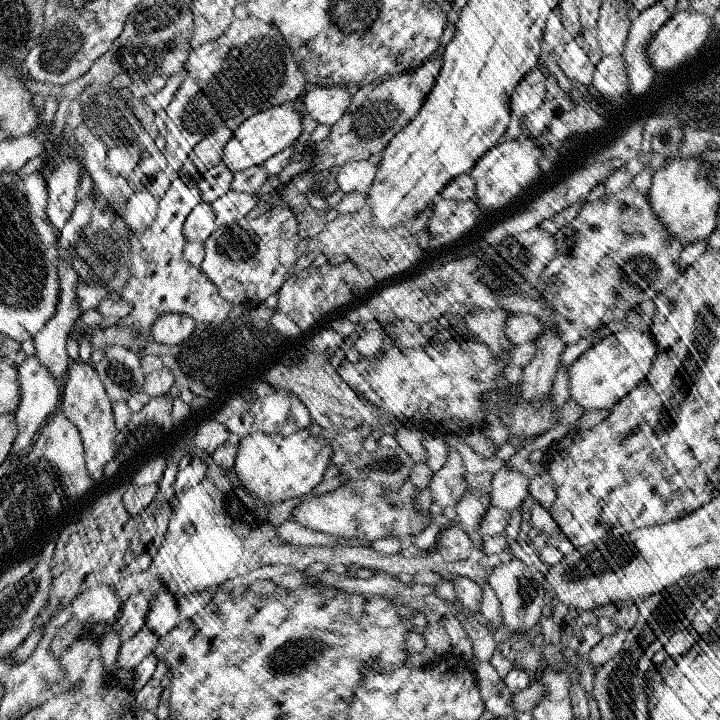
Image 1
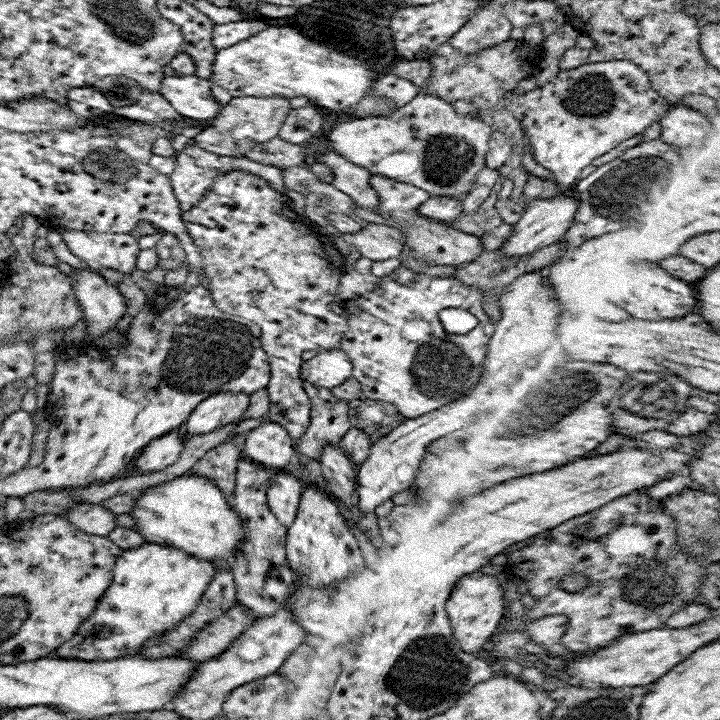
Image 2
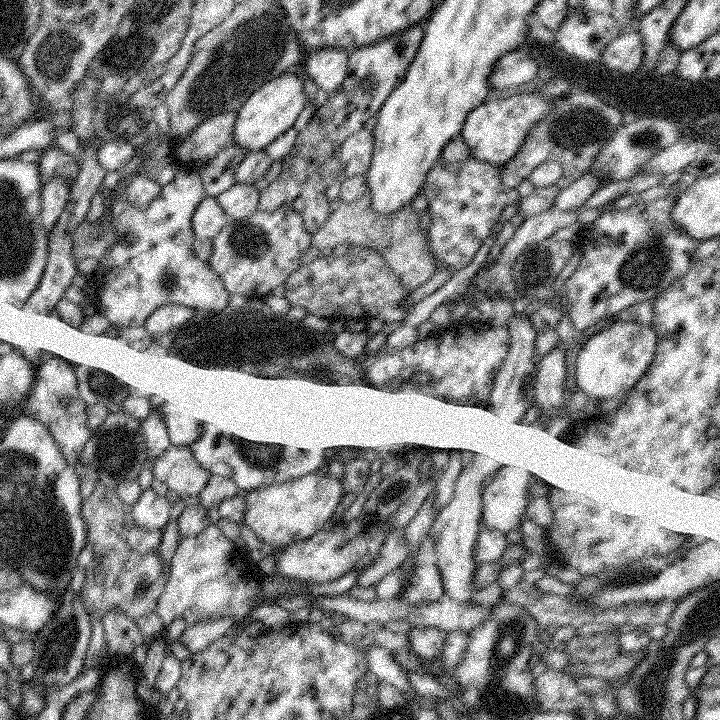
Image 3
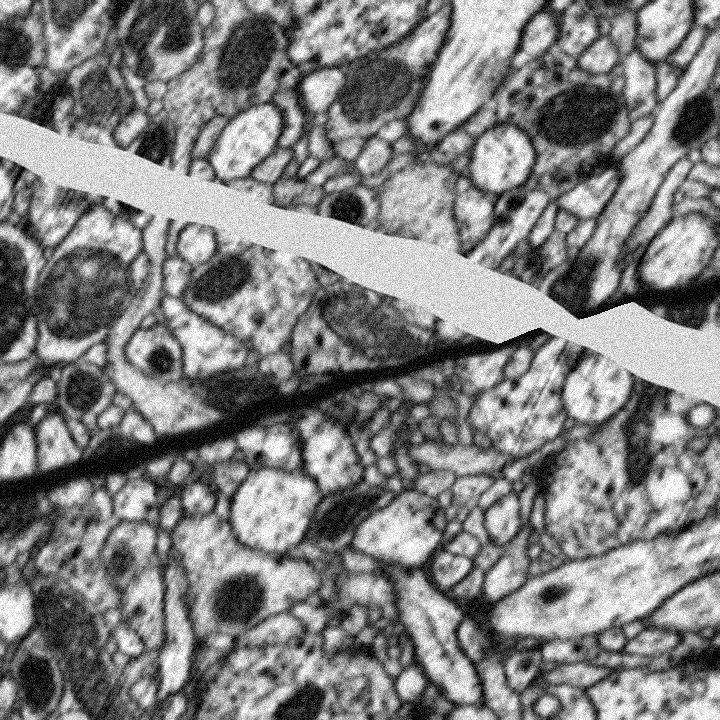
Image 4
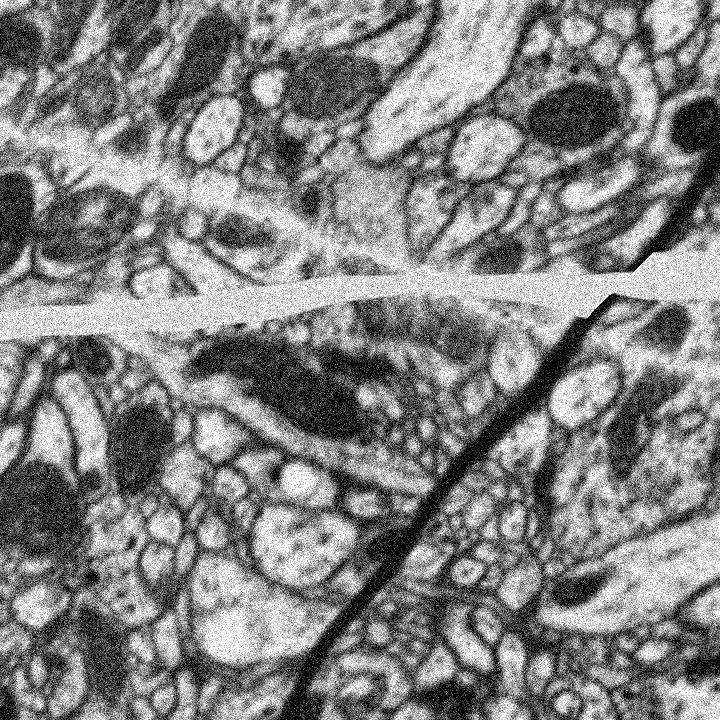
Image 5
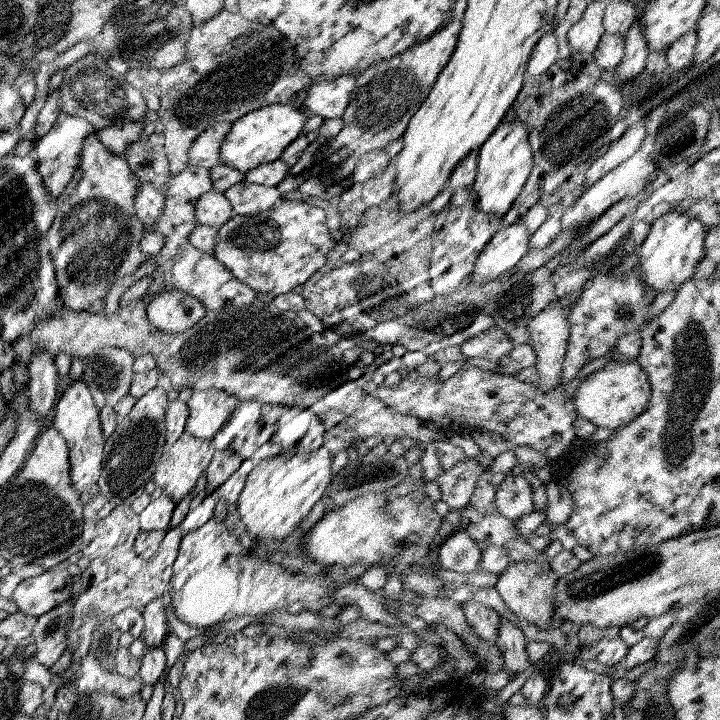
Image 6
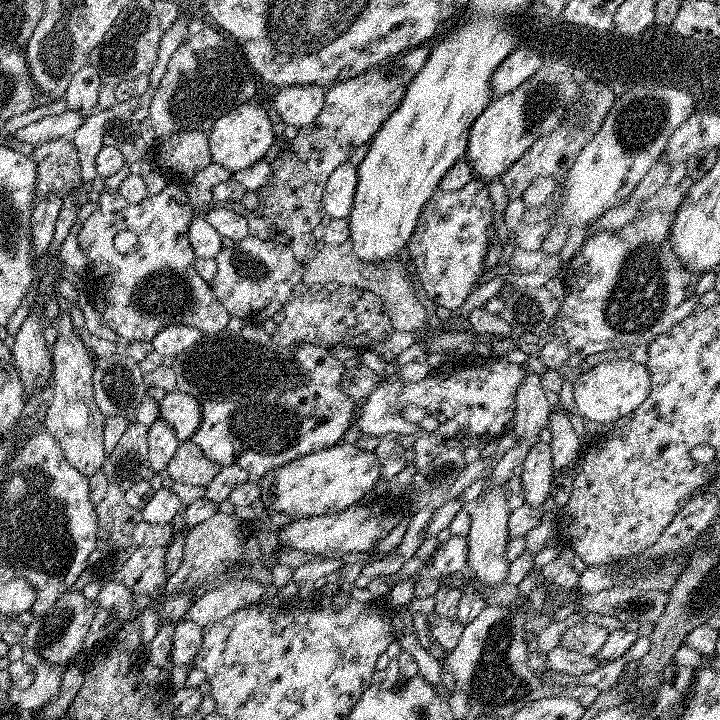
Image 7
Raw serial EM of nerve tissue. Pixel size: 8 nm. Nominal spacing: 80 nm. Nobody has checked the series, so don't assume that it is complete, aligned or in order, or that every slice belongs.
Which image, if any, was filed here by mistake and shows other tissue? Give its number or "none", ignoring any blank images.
2

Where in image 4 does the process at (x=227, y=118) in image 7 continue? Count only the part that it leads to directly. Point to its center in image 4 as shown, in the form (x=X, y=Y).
(x=251, y=137)

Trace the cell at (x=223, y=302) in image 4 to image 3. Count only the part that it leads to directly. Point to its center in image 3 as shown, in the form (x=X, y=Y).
(x=254, y=255)

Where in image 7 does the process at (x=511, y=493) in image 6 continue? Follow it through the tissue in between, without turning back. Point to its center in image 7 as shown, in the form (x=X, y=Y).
(x=536, y=477)

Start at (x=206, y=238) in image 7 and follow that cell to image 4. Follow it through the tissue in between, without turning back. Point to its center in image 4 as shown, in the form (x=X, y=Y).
(x=196, y=244)

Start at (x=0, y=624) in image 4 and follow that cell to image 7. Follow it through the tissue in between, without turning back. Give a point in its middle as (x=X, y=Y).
(x=13, y=596)

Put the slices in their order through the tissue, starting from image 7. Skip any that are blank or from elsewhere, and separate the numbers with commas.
7, 3, 1, 6, 5, 4

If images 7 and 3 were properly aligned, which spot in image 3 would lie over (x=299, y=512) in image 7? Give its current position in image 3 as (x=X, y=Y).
(x=278, y=537)

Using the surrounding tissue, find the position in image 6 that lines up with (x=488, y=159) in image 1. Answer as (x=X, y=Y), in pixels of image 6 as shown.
(x=496, y=136)

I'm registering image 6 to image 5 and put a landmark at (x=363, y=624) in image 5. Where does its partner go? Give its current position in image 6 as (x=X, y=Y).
(x=353, y=618)

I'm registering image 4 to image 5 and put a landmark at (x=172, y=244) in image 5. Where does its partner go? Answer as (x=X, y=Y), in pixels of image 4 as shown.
(x=163, y=304)

